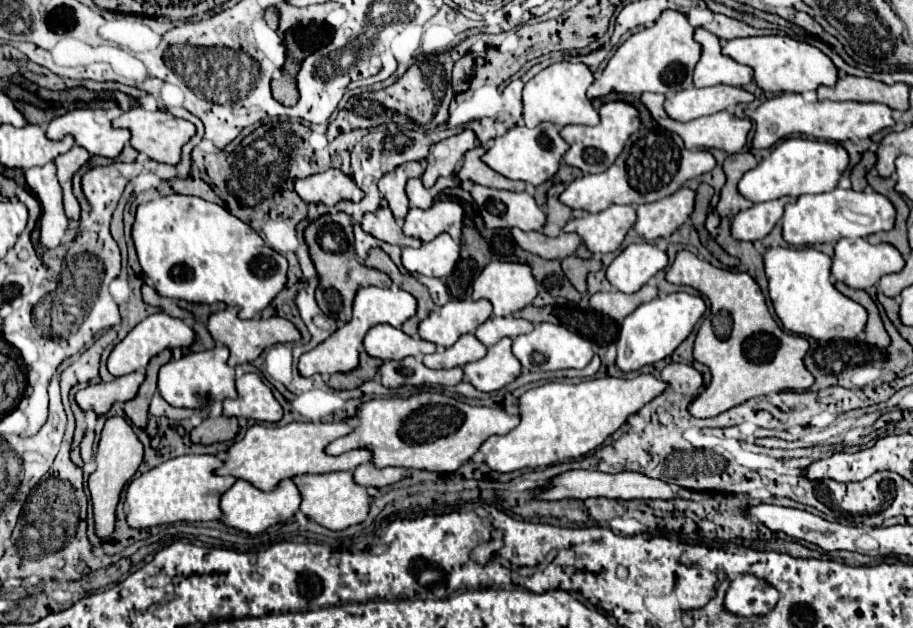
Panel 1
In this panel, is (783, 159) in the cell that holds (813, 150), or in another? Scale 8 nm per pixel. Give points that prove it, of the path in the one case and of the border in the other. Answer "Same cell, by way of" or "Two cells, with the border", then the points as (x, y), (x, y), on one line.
Same cell, by way of (778, 153)

